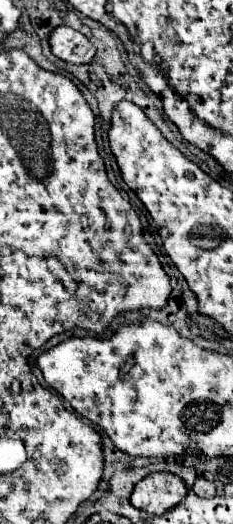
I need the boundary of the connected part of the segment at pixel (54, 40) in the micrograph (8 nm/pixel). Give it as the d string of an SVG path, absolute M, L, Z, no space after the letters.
M55 27L49 35L49 45L53 55L67 63L89 63L95 57L91 41L71 27Z

